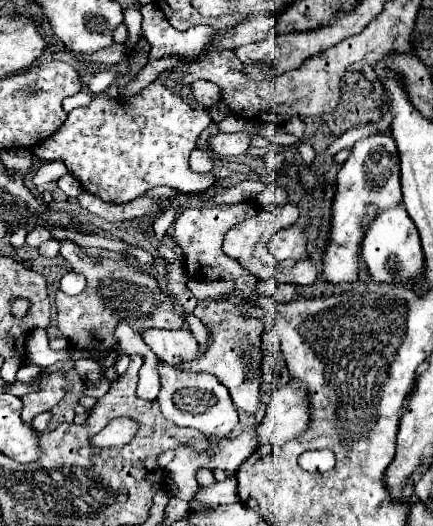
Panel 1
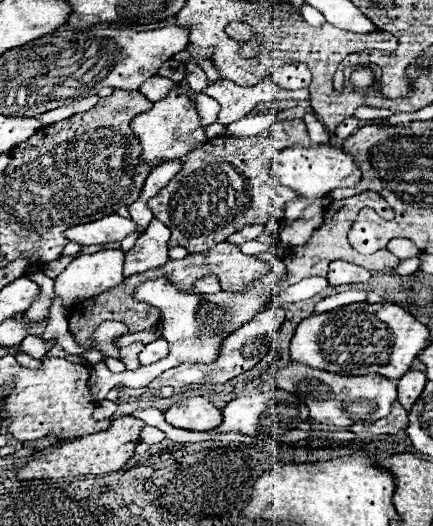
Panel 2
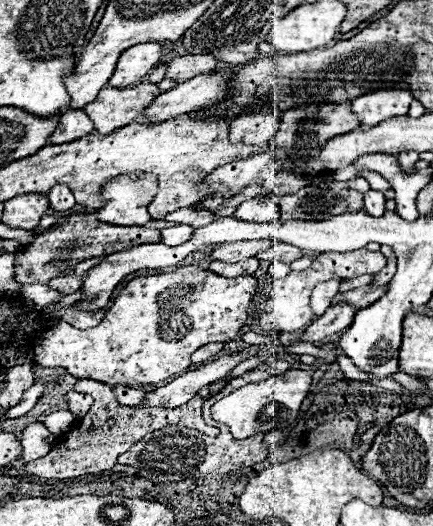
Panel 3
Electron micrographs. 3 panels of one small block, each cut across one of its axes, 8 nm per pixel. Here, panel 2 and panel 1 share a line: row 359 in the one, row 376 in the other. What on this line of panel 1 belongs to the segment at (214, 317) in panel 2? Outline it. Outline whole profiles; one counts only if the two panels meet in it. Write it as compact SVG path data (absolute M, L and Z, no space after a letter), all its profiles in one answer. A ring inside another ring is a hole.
M162 362L160 376L162 376L162 392L158 396L158 402L162 414L170 422L174 422L176 426L192 426L200 430L204 436L216 438L230 436L230 432L238 424L238 414L228 388L224 388L224 384L216 380L216 376L208 372L184 372L182 368L170 368L166 362Z

